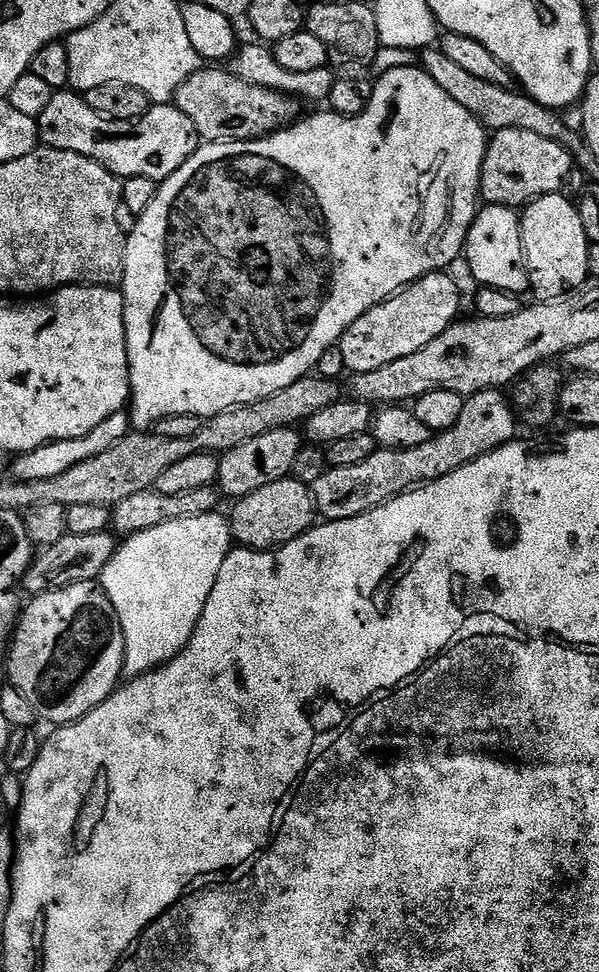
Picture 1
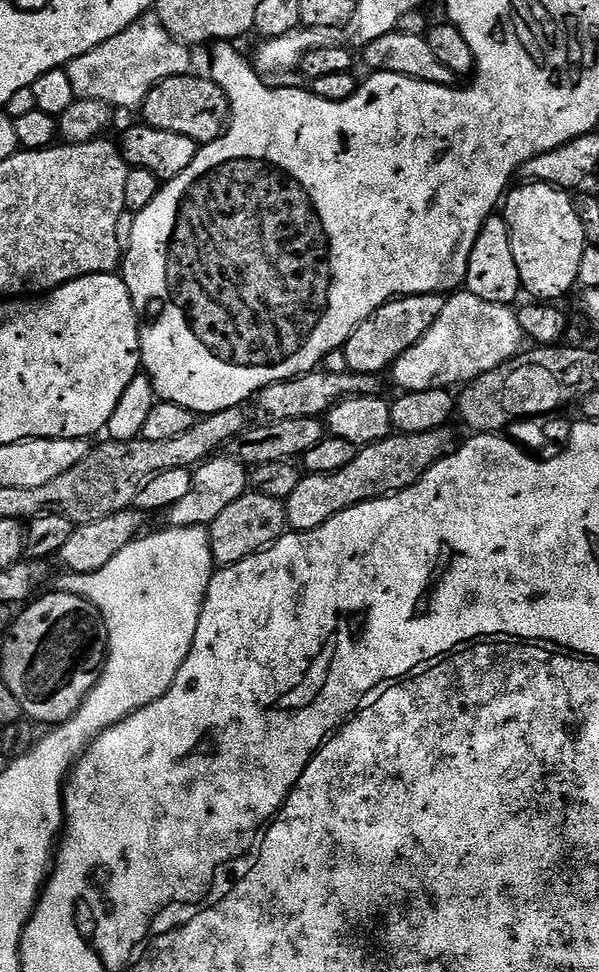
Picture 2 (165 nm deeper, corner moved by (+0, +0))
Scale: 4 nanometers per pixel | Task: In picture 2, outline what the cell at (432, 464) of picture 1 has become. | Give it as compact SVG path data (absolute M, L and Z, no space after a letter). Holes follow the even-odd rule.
M430 430L426 434L406 434L405 432L391 434L382 441L361 447L357 451L354 462L350 462L350 466L342 466L342 470L338 470L334 474L301 475L298 487L294 490L294 494L288 496L284 506L288 515L288 528L294 532L309 532L318 526L322 526L342 510L414 486L414 482L418 482L430 466L434 466L443 456L448 455L453 447L453 444L451 444L452 436L448 433L448 430Z

